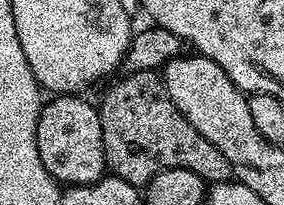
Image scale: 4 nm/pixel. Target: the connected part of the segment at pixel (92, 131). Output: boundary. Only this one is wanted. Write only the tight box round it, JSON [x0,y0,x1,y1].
[37,95,108,187]

